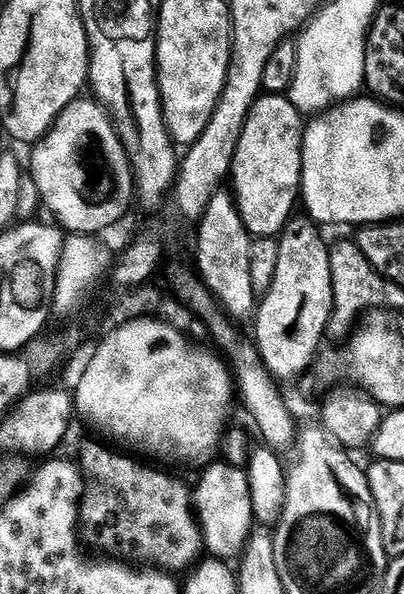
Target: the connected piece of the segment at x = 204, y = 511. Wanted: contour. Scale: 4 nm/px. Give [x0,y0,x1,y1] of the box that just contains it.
[194,462,254,562]

